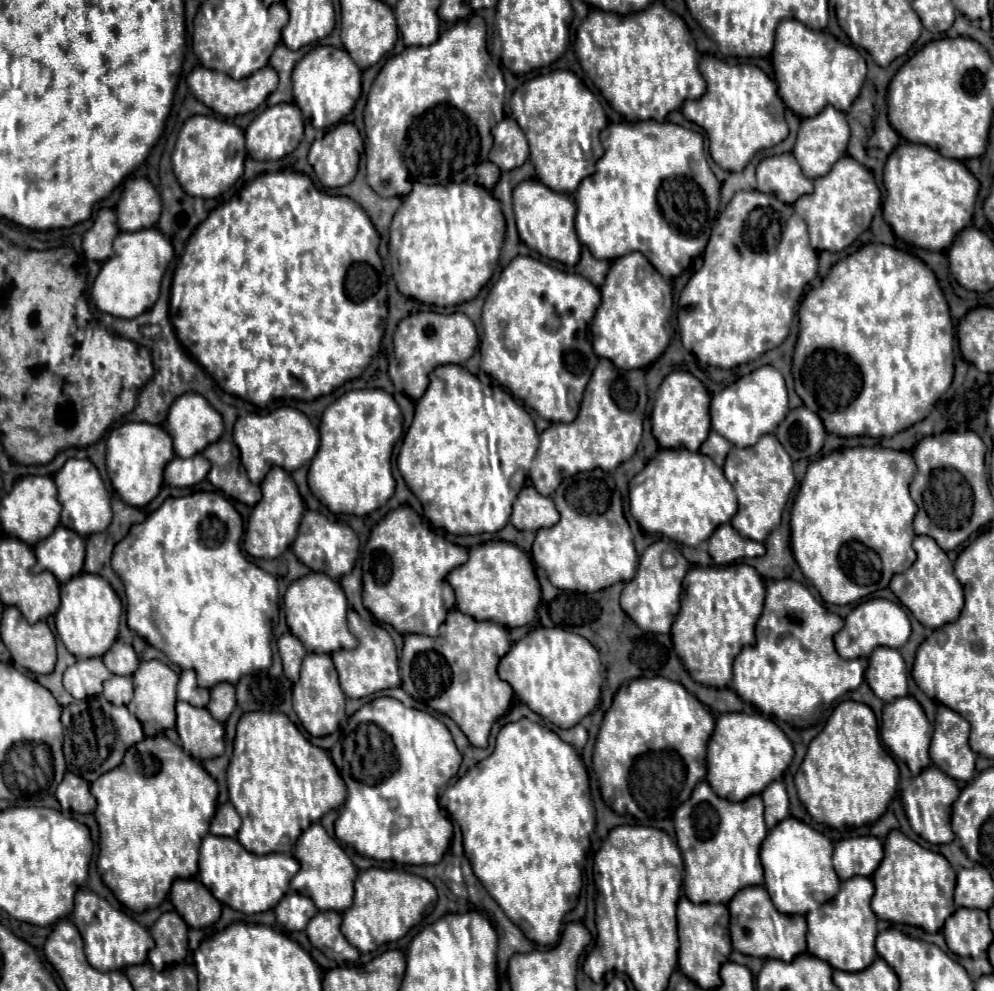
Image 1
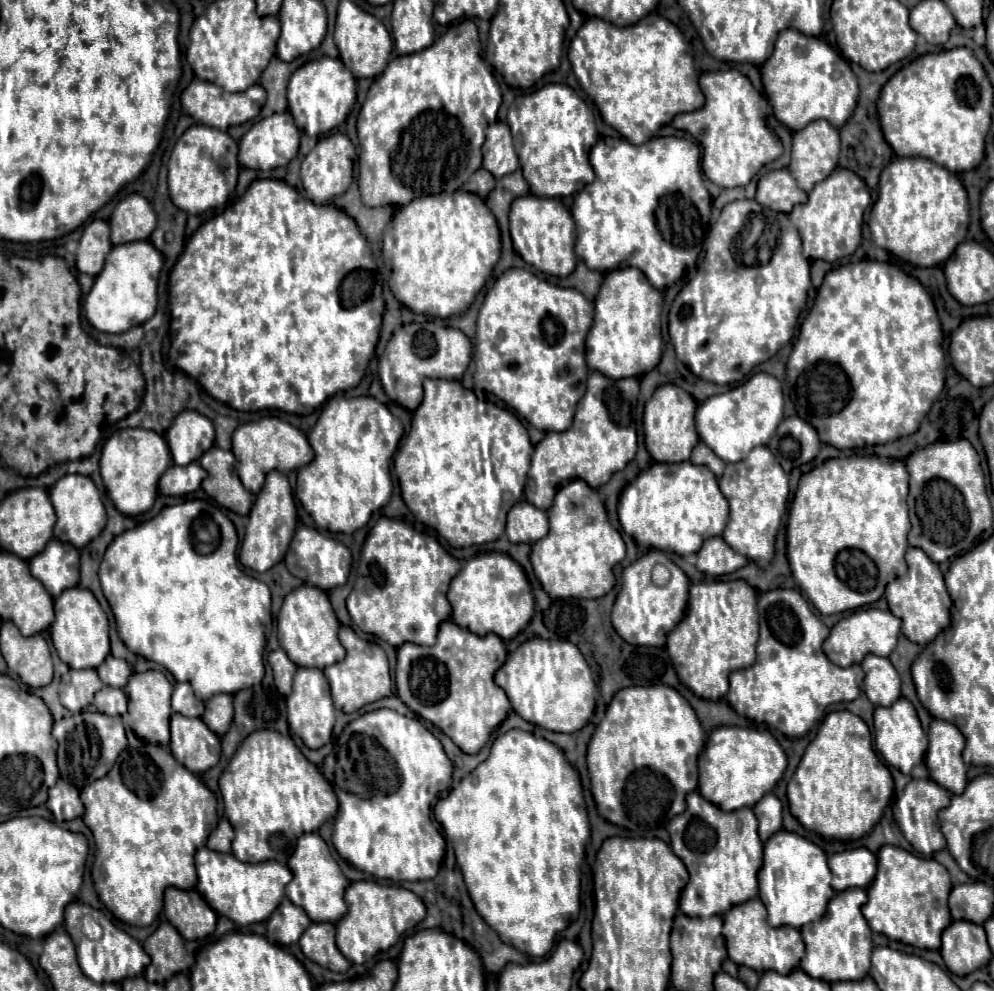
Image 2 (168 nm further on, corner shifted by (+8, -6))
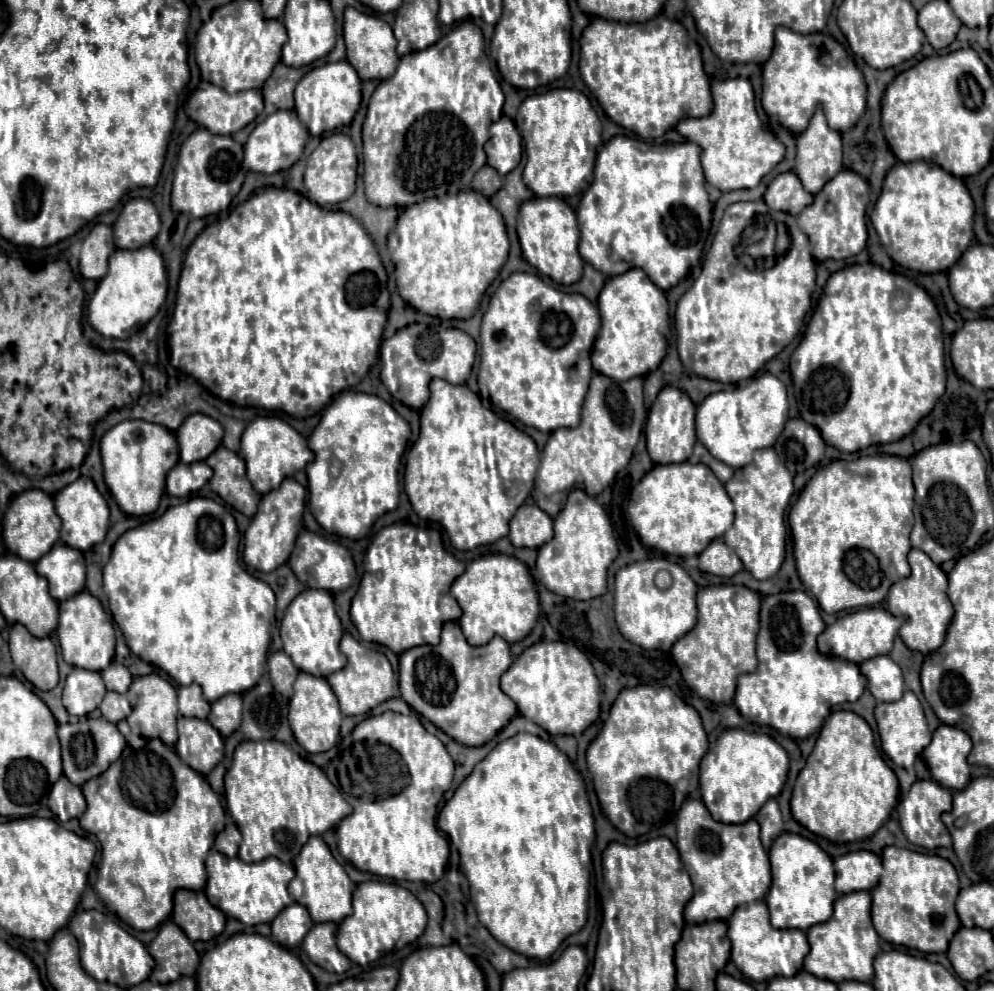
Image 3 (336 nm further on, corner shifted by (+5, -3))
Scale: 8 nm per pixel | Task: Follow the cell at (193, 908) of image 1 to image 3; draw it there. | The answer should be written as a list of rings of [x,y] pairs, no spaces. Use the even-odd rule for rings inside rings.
[[[177,890],[173,898],[173,922],[195,942],[211,940],[223,932],[227,916],[209,904],[205,892]]]

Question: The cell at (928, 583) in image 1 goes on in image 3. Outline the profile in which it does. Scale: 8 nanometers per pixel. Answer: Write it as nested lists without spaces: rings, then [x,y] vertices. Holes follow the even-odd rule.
[[[917,548],[909,552],[909,566],[911,574],[889,588],[887,604],[889,612],[901,620],[899,636],[907,648],[929,654],[939,648],[939,644],[943,644],[943,636],[953,618],[953,606],[947,598],[947,574],[937,564],[933,564],[933,560],[923,550]]]

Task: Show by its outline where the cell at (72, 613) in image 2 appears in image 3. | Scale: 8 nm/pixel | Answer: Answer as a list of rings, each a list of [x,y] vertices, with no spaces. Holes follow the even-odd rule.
[[[87,590],[59,602],[59,626],[57,640],[61,646],[63,660],[71,666],[101,672],[111,664],[115,654],[115,628],[113,620],[105,614],[101,602]]]

